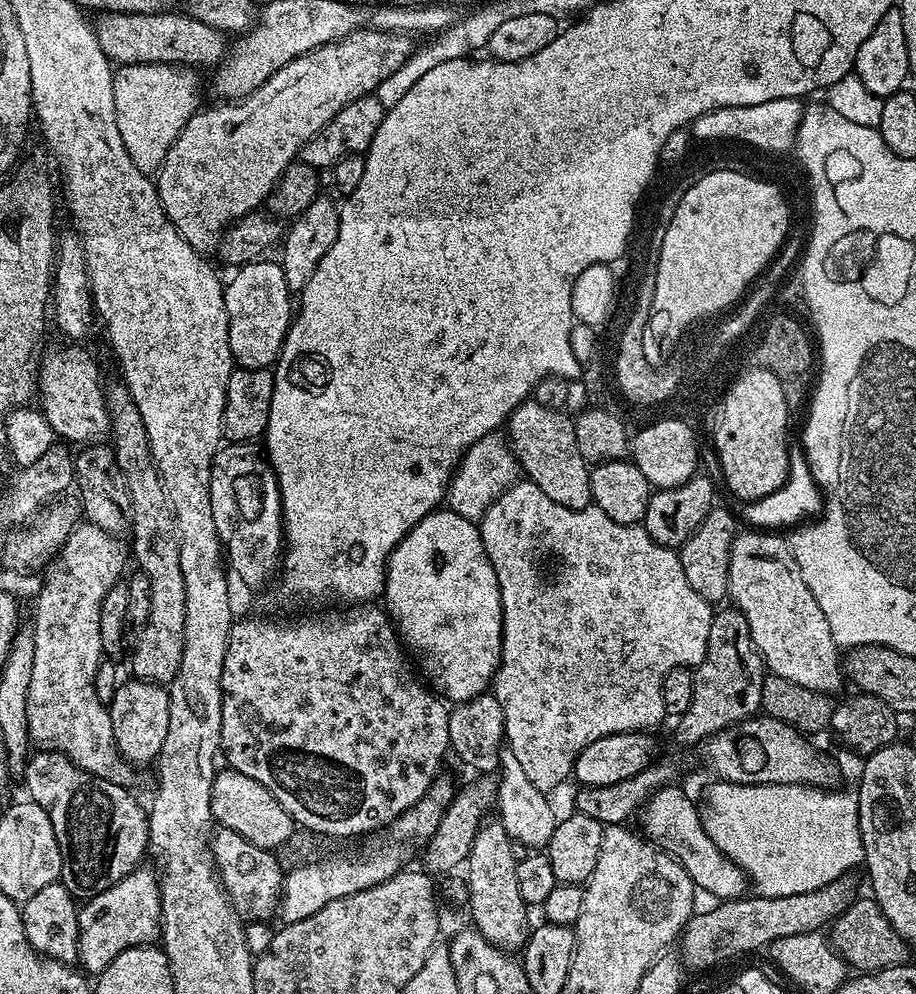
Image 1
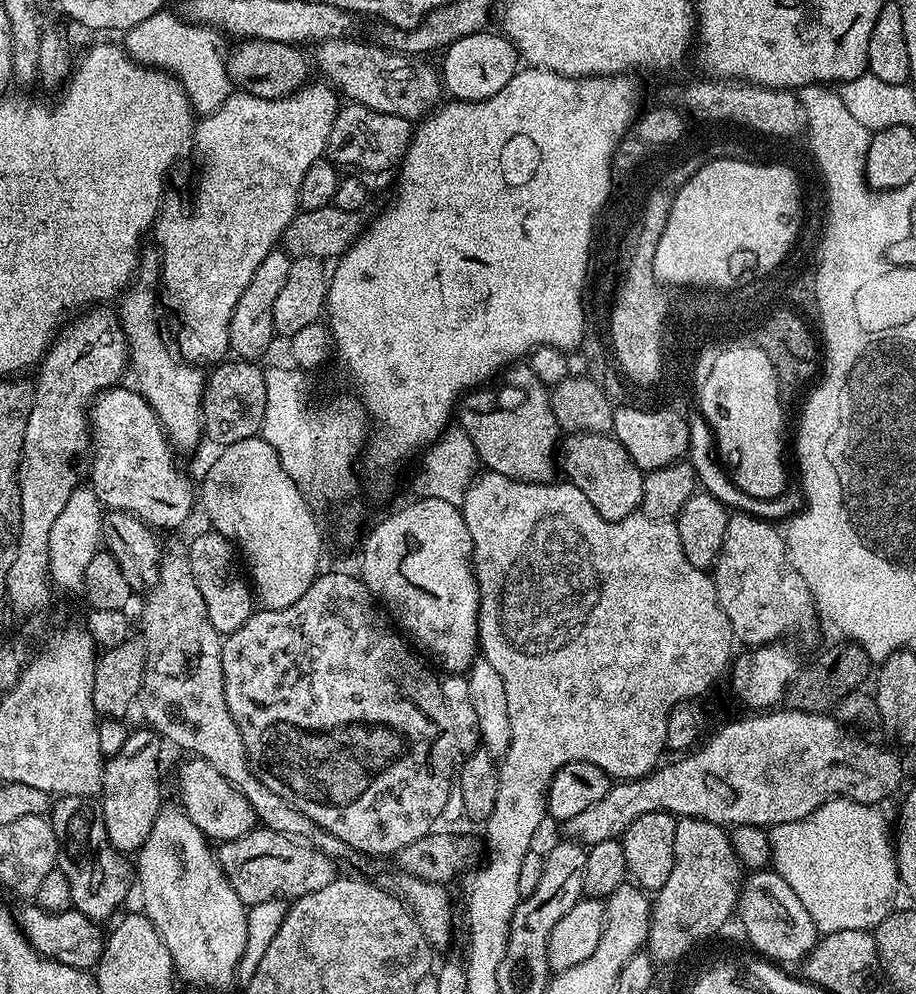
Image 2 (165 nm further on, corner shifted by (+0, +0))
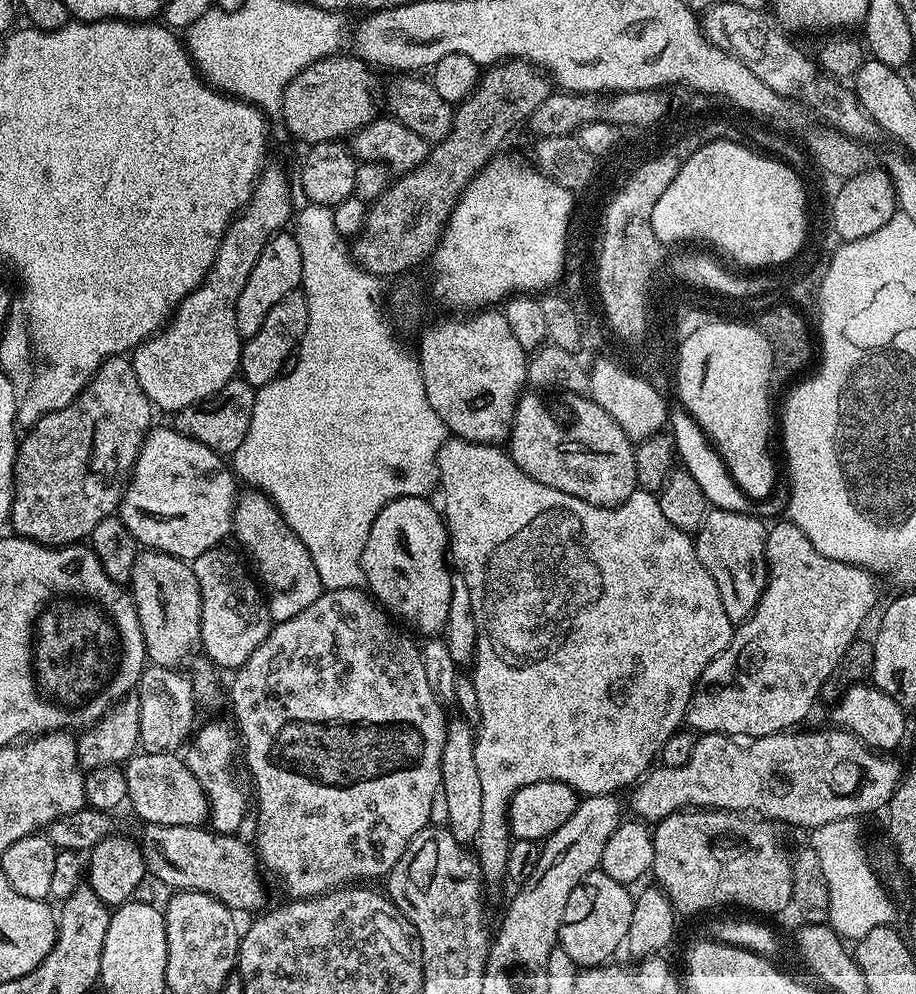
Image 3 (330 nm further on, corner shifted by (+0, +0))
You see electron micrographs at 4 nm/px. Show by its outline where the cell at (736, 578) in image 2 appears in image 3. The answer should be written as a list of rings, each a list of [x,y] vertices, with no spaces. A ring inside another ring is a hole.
[[[709,507],[700,529],[694,533],[698,558],[702,566],[710,570],[710,578],[714,578],[718,594],[722,594],[722,606],[733,622],[743,622],[751,616],[764,593],[764,585],[768,583],[768,562],[764,558],[765,535],[763,519],[714,507]]]

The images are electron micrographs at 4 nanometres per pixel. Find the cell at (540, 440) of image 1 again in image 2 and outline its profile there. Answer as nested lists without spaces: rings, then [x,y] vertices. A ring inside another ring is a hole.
[[[516,362],[503,369],[499,380],[500,389],[497,392],[491,392],[491,387],[484,386],[467,393],[461,399],[458,405],[459,427],[464,429],[464,433],[474,444],[480,463],[487,471],[497,472],[506,478],[521,480],[527,484],[553,483],[558,476],[558,441],[561,439],[562,430],[554,418],[549,389],[542,382],[538,382],[538,378],[534,378],[534,370],[530,370],[524,362]]]

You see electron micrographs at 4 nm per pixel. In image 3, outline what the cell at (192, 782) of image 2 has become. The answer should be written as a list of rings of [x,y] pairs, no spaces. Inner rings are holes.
[[[137,751],[126,761],[122,769],[128,791],[127,803],[132,804],[140,822],[195,828],[207,821],[208,799],[204,797],[202,786],[198,786],[198,778],[190,774],[187,764],[175,751],[160,753]]]

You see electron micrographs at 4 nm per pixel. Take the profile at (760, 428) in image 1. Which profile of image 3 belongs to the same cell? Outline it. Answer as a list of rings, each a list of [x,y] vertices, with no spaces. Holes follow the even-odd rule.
[[[732,324],[705,326],[682,350],[682,373],[674,388],[679,403],[698,422],[724,459],[737,486],[752,501],[765,500],[778,487],[773,453],[764,448],[768,411],[764,404],[764,380],[768,380],[768,348],[756,332],[732,328]]]

